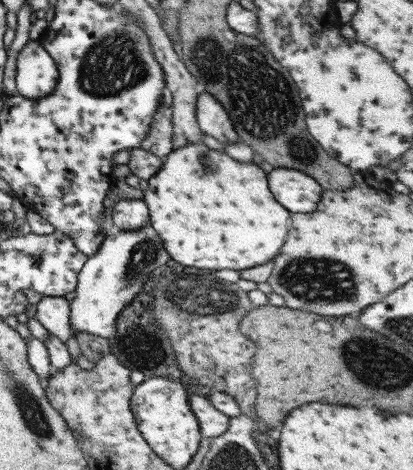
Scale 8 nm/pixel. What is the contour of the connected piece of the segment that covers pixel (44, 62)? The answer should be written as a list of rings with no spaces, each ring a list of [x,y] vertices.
[[[35,40],[29,41],[17,54],[16,92],[23,98],[43,98],[57,86],[60,76],[53,57]]]

